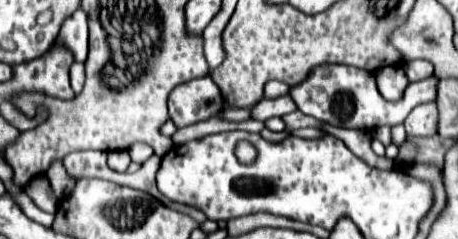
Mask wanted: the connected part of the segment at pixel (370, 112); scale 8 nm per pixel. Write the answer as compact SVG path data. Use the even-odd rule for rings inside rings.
M321 64L315 66L309 76L299 82L297 86L291 86L289 96L297 104L297 108L313 116L321 122L327 122L331 126L341 126L341 128L359 128L359 130L375 130L379 126L397 126L401 124L409 110L421 102L433 102L435 100L435 84L437 78L425 78L419 82L411 82L403 94L401 100L397 102L387 102L377 86L375 86L375 76L373 72L355 68L355 66L343 66L343 64Z

